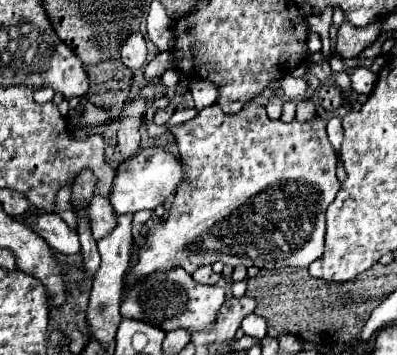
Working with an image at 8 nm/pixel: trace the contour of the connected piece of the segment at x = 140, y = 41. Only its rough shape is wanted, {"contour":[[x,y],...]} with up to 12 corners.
{"contour":[[133,33],[121,49],[123,65],[137,71],[145,65],[145,37]]}

